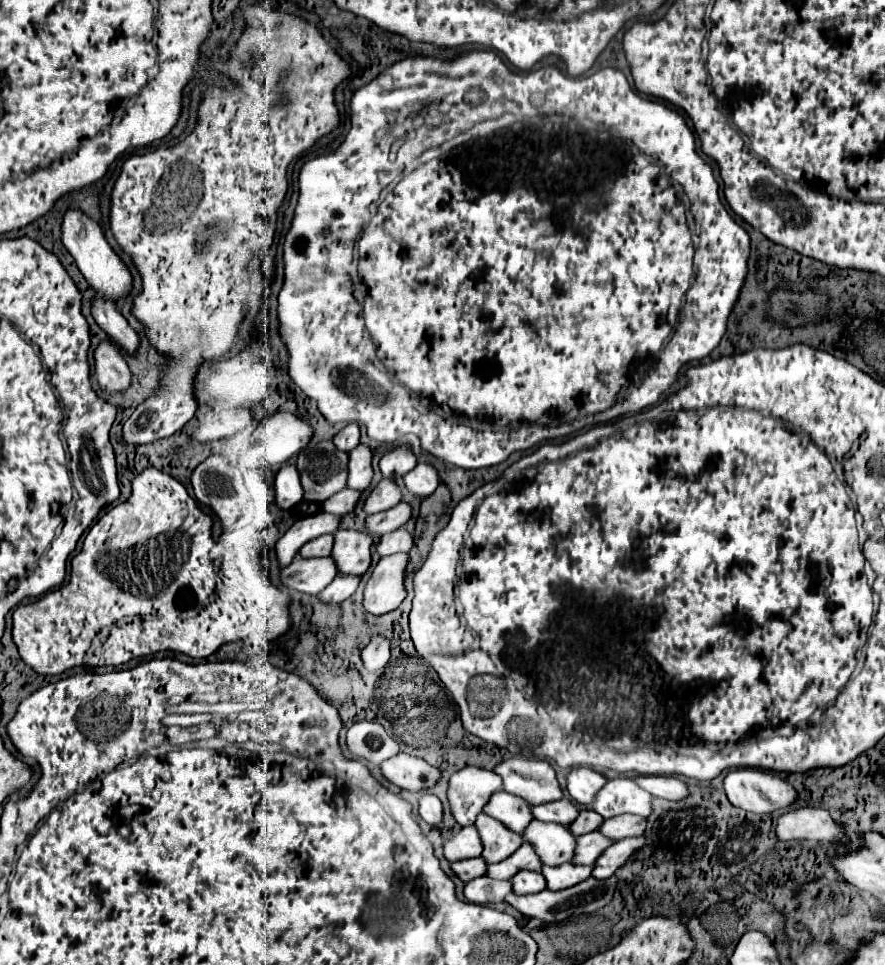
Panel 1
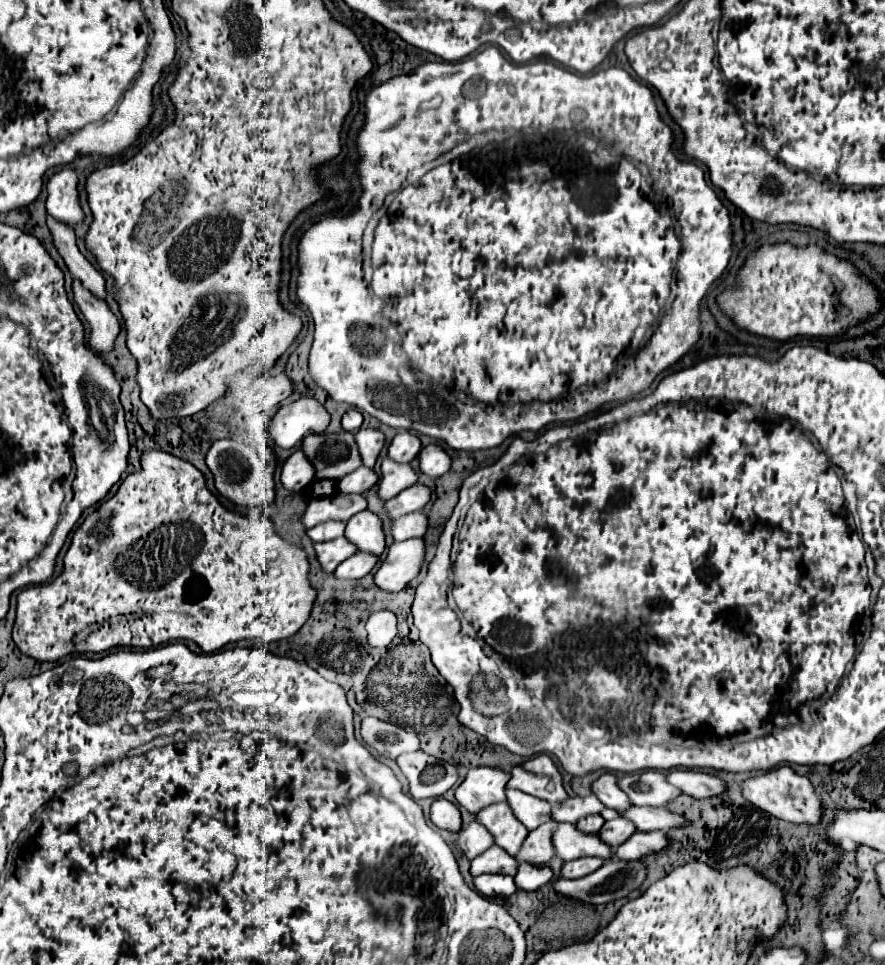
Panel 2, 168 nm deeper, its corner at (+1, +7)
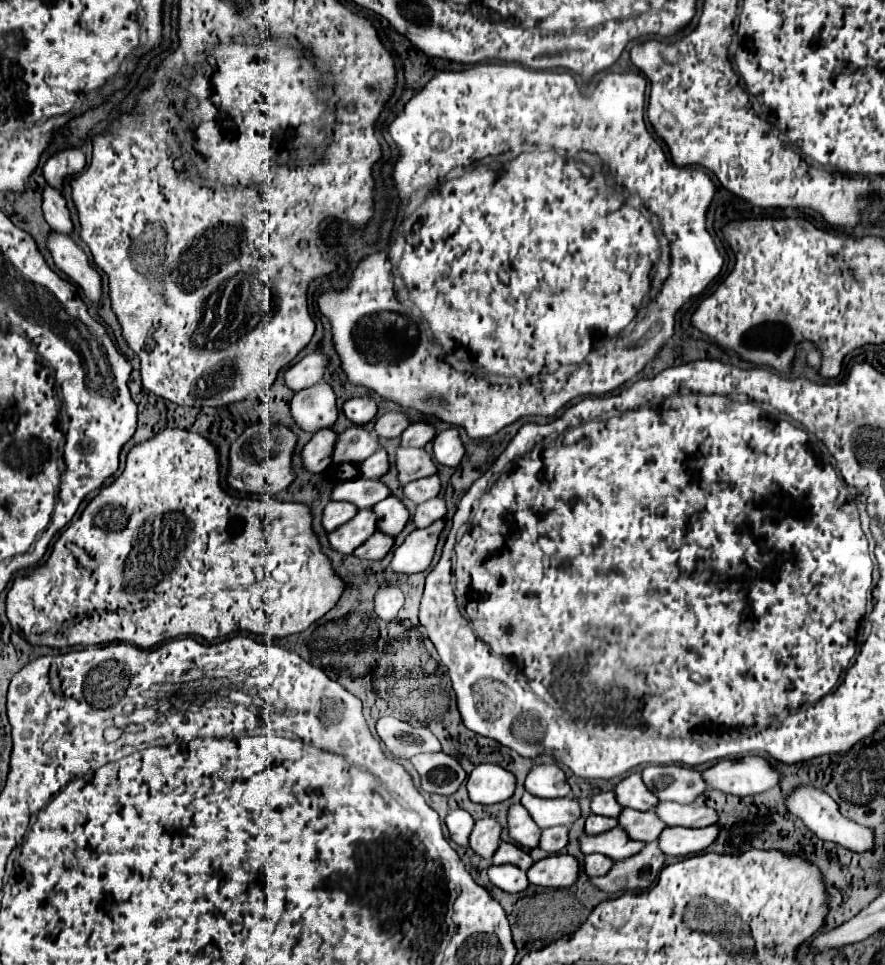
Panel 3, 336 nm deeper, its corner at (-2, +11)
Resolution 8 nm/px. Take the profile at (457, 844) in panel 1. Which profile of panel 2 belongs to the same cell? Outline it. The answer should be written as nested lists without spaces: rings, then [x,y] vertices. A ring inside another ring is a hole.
[[[470,822],[462,832],[460,832],[460,848],[462,852],[474,860],[482,852],[486,852],[494,844],[492,834],[480,824],[480,822]]]

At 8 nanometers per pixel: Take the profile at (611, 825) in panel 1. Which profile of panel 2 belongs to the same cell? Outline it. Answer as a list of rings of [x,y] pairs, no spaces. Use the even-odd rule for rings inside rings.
[[[632,806],[622,816],[632,820],[640,832],[650,832],[650,830],[668,832],[676,826],[688,824],[684,816],[676,816],[674,812],[668,812],[666,808],[654,808],[654,806]]]

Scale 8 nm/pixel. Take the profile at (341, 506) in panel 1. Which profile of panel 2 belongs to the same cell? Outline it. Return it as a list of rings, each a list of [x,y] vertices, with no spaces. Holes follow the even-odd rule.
[[[360,466],[356,472],[344,476],[342,480],[338,480],[338,490],[342,494],[360,494],[360,492],[370,490],[376,482],[378,482],[378,474],[370,468]]]

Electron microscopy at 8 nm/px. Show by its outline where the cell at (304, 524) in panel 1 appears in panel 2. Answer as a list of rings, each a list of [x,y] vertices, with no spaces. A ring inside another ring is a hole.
[[[332,494],[326,498],[314,498],[308,504],[308,510],[302,518],[306,528],[312,528],[326,520],[342,520],[348,522],[354,514],[366,510],[366,496],[364,494],[352,494],[352,496],[340,496]]]

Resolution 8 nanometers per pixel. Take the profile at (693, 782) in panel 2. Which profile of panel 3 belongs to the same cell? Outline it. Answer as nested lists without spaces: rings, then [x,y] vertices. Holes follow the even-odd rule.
[[[759,756],[721,760],[715,766],[701,770],[701,776],[709,788],[735,796],[765,792],[779,782],[779,774]]]

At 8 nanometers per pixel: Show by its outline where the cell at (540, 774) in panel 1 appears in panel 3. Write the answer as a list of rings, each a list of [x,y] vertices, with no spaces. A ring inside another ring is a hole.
[[[535,764],[525,778],[525,790],[539,798],[563,798],[571,792],[565,772],[557,764]]]

